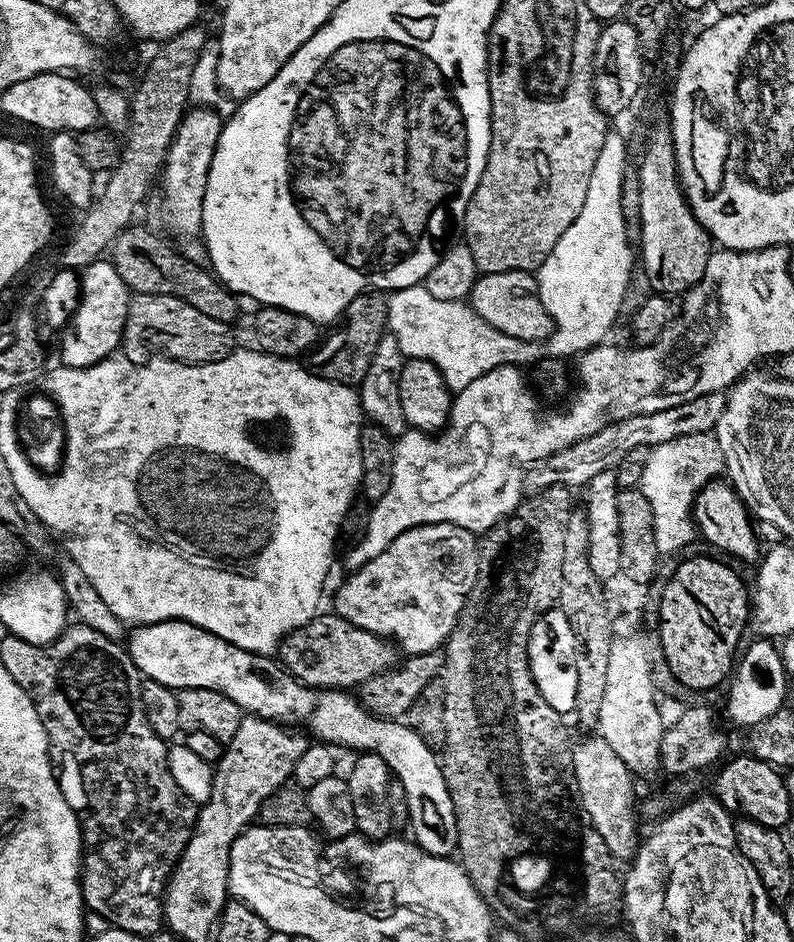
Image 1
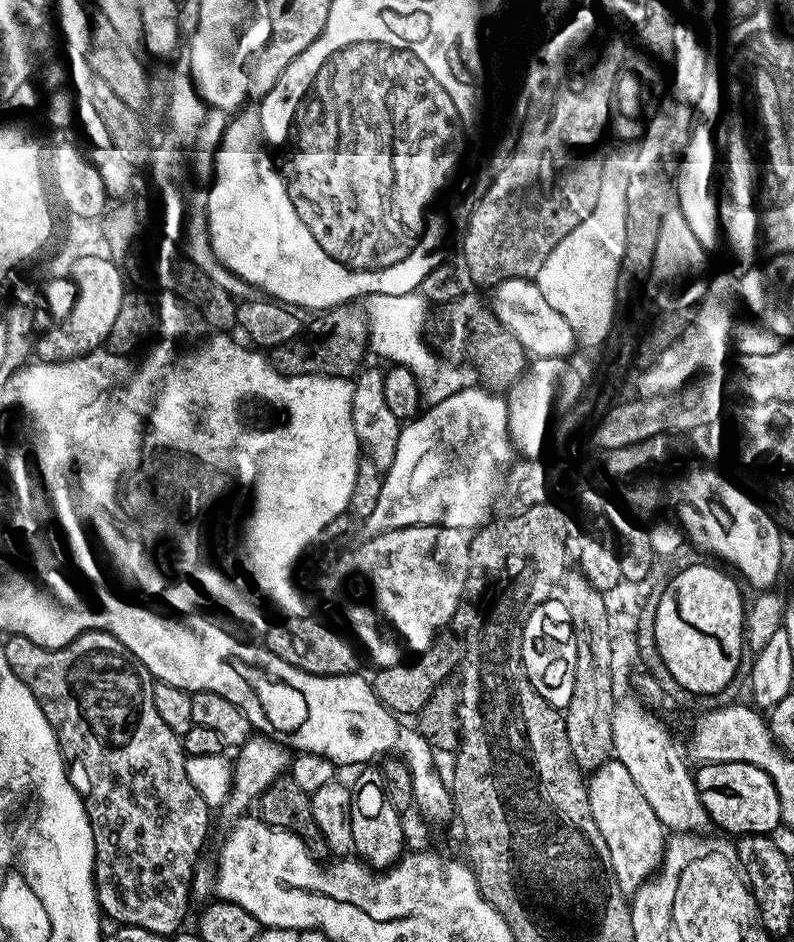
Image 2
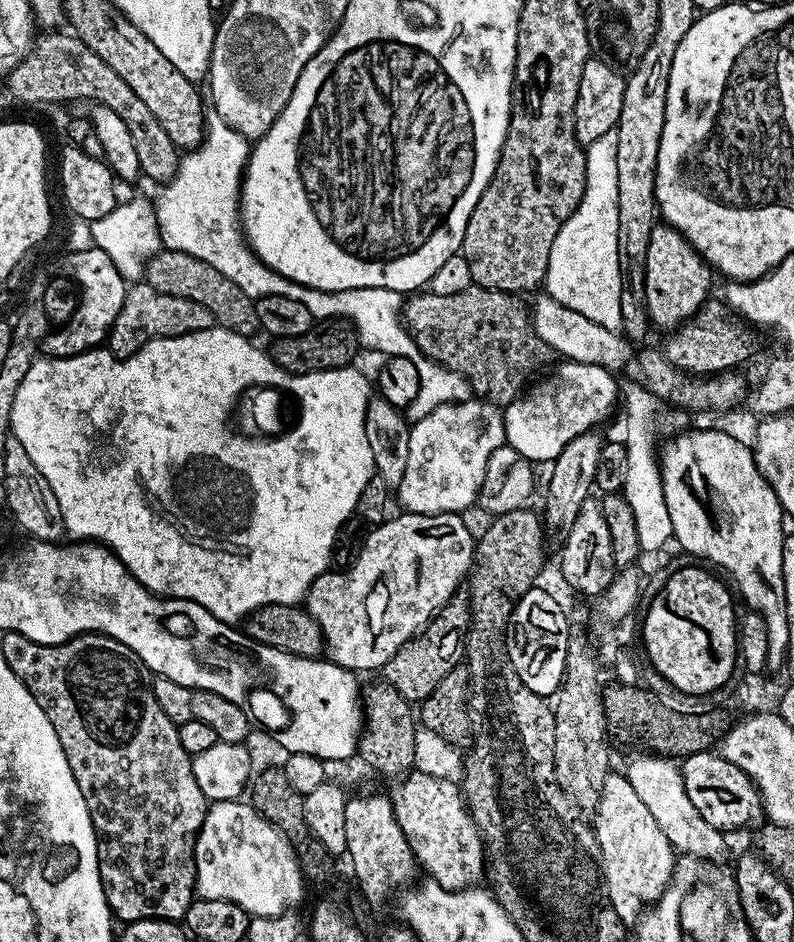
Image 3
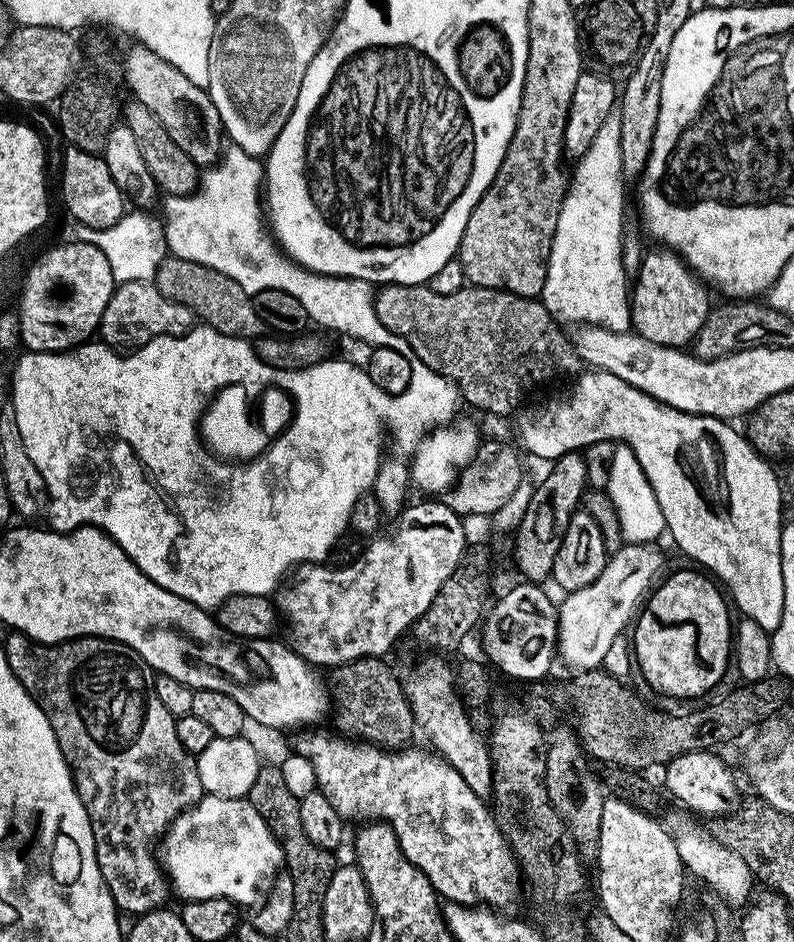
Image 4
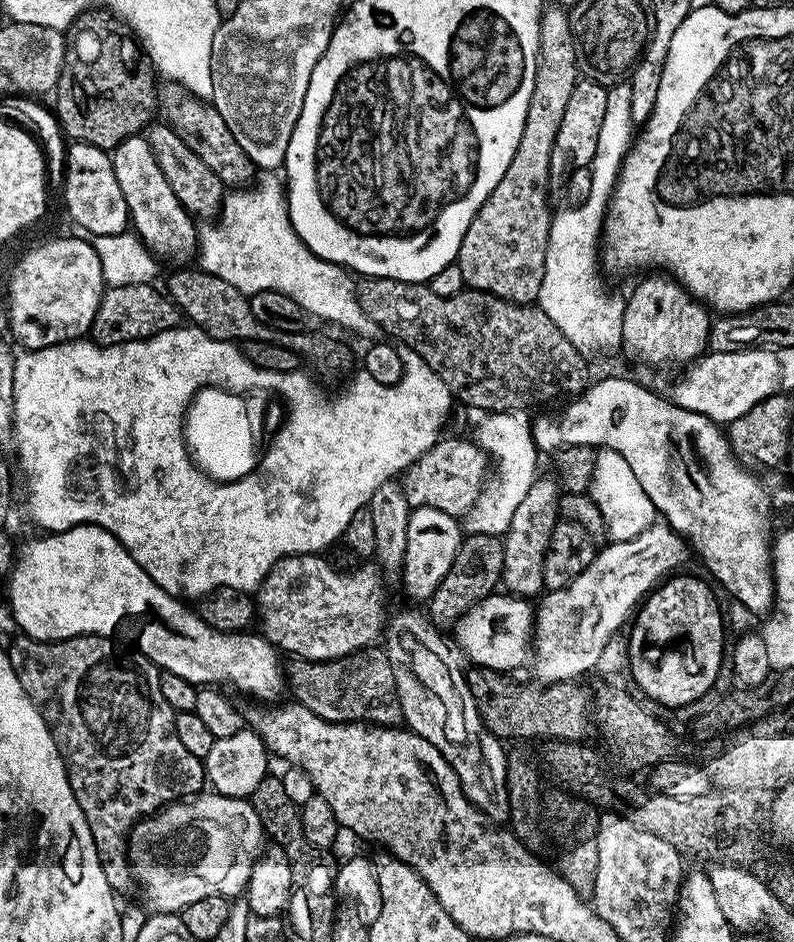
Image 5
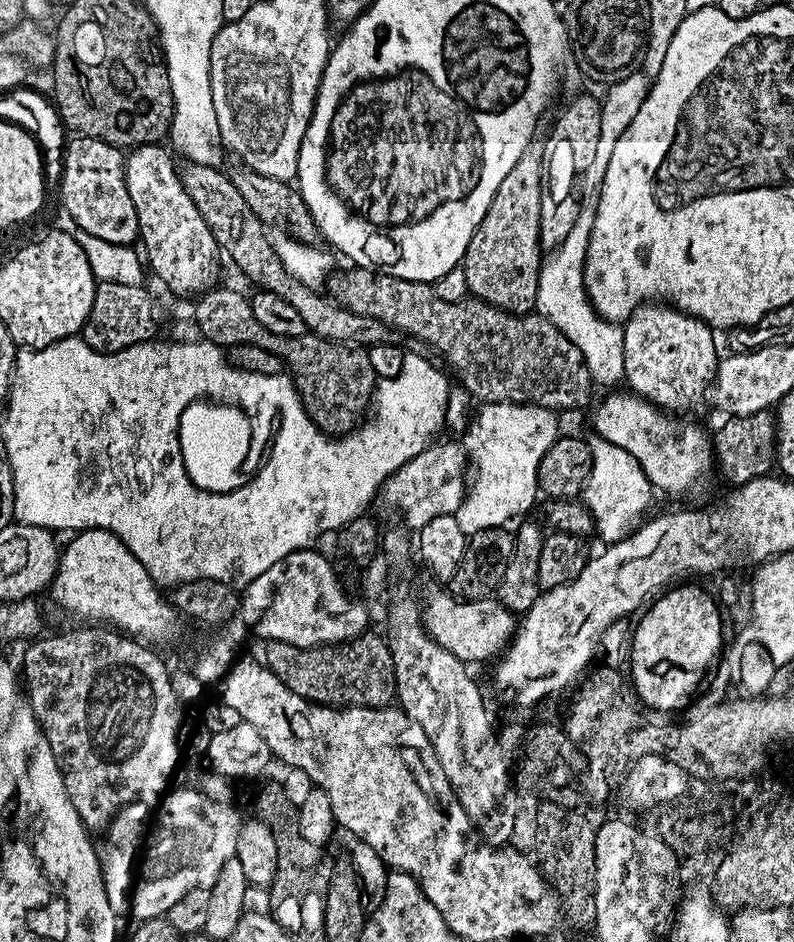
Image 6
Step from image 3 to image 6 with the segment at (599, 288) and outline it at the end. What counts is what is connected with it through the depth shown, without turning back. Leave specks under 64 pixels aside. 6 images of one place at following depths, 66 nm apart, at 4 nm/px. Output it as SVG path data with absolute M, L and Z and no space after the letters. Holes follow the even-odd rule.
M631 72L605 89L606 96L603 96L600 107L601 137L598 138L597 153L582 177L579 216L563 242L557 248L551 249L549 256L552 257L543 261L542 272L546 279L542 278L538 282L535 311L547 318L551 324L559 326L562 334L566 334L566 338L573 340L578 350L582 350L586 366L597 385L616 384L624 380L624 330L619 323L600 319L588 302L588 291L584 285L586 250L589 248L589 234L596 217L599 190L606 174L607 163L610 162L611 151L623 130L626 130L626 126L638 114L649 87L649 81L643 73Z

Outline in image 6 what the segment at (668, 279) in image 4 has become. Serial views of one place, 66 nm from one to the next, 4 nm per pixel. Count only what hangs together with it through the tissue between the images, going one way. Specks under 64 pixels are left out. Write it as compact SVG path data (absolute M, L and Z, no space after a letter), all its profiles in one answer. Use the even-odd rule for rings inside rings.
M656 302L645 306L632 315L623 325L624 330L624 380L627 387L643 400L669 414L688 414L691 408L699 406L710 392L710 385L716 378L716 340L713 329L697 316L687 316L679 308Z

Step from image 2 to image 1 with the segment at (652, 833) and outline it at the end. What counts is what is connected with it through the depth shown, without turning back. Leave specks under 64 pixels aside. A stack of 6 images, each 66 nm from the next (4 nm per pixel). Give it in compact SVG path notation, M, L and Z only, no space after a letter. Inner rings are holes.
M592 734L585 740L577 739L572 746L572 761L576 795L580 797L580 805L586 810L594 830L602 834L602 842L606 842L606 846L617 861L631 861L638 847L637 817L634 815L638 796L632 793L633 773L626 766L626 762L622 762L622 758L618 758L618 754L610 750L610 745L599 734Z

